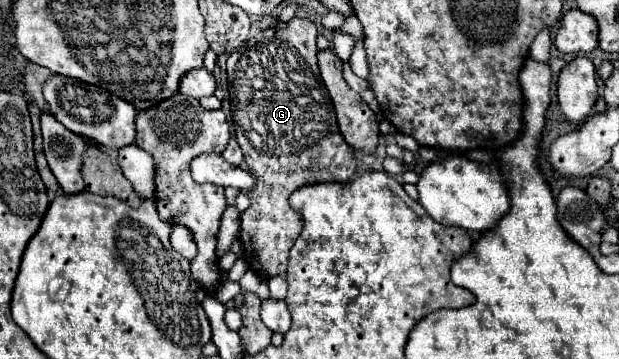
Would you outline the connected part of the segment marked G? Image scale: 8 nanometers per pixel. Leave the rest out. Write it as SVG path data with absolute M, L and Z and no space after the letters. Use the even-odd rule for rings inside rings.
M295 16L287 22L285 30L259 30L227 58L229 104L235 124L235 136L245 154L247 170L255 176L255 186L249 192L251 206L241 212L239 242L245 252L245 262L255 274L263 278L285 274L289 250L303 230L301 216L289 206L291 192L317 182L349 182L357 168L355 154L351 154L351 146L339 132L329 92L317 68L315 38L315 24L311 20L301 20Z

